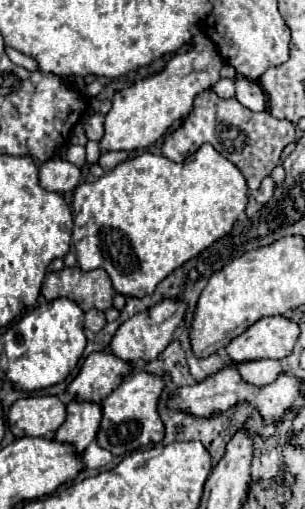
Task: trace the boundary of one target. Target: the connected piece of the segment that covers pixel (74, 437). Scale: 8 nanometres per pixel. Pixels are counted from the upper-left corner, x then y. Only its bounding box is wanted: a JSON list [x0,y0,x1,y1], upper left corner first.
[55,402,101,454]

